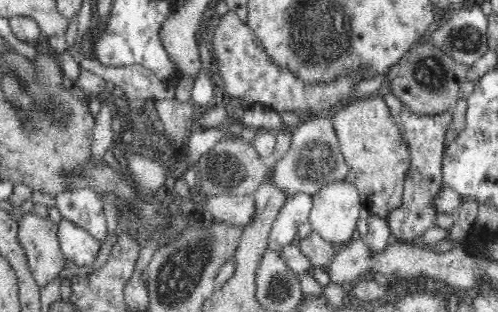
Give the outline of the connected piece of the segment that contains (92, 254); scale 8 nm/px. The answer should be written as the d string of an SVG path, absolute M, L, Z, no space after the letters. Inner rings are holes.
M63 216L57 232L64 258L83 268L93 265L100 251L101 241L75 223L63 219Z

